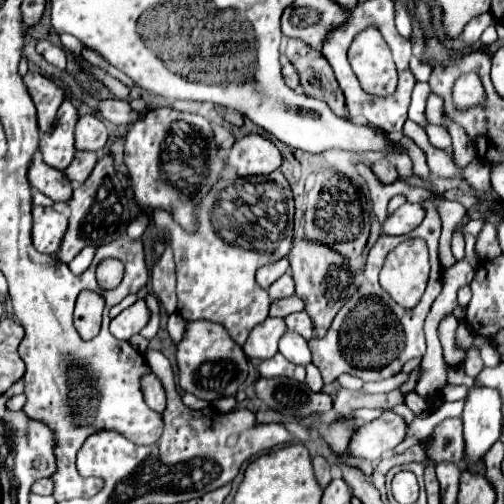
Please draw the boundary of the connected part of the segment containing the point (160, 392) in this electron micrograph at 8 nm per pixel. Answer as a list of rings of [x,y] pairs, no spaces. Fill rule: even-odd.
[[[145,375],[141,379],[141,389],[143,389],[143,397],[145,397],[145,403],[149,405],[149,409],[163,413],[163,409],[165,409],[165,389],[163,387],[149,387],[149,375]]]

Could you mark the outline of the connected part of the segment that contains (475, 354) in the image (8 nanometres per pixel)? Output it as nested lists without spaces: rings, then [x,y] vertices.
[[[469,349],[467,355],[465,355],[465,371],[469,377],[477,377],[483,369],[483,361],[481,361],[481,355],[479,355],[479,349]]]

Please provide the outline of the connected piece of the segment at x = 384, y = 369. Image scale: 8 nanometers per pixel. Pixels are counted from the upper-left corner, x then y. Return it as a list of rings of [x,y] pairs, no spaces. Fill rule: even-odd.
[[[423,201],[421,207],[425,209],[423,223],[406,235],[408,238],[425,239],[429,245],[431,279],[421,303],[415,305],[413,309],[403,309],[395,301],[387,299],[387,293],[379,285],[379,271],[381,271],[383,259],[400,243],[396,243],[396,236],[380,236],[367,255],[363,285],[359,285],[353,297],[349,297],[349,301],[343,303],[343,309],[339,309],[339,313],[335,315],[327,335],[321,339],[309,341],[313,365],[321,371],[325,383],[333,383],[341,373],[355,375],[363,381],[381,381],[381,379],[397,375],[409,359],[425,355],[423,321],[429,313],[431,303],[441,293],[441,263],[437,255],[437,245],[439,245],[439,235],[441,235],[441,217],[431,201]]]

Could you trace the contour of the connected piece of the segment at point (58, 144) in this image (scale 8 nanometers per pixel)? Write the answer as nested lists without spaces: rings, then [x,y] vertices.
[[[63,101],[57,111],[57,121],[51,127],[51,133],[43,133],[39,151],[43,161],[49,167],[65,171],[75,157],[75,143],[73,143],[73,129],[75,121],[79,119],[77,109],[71,101]]]

